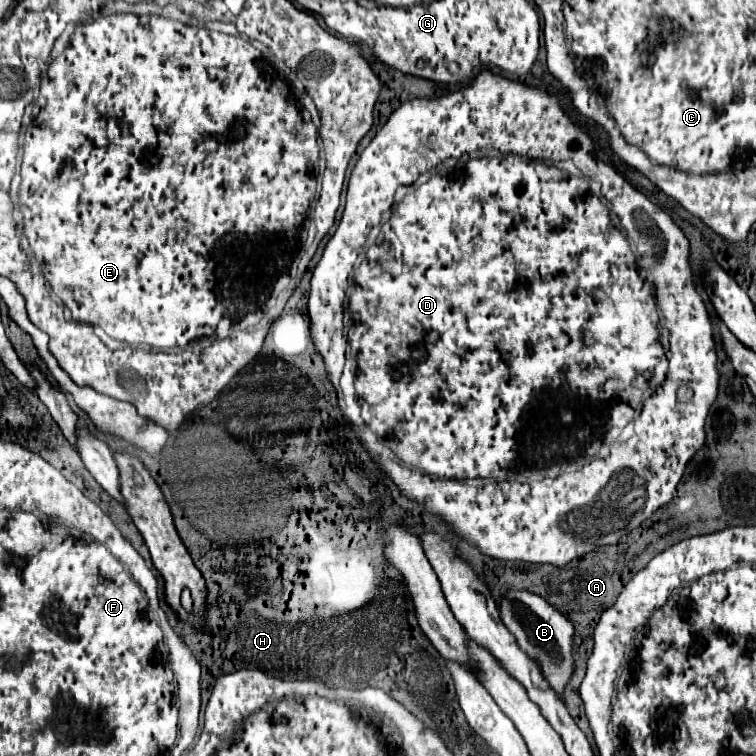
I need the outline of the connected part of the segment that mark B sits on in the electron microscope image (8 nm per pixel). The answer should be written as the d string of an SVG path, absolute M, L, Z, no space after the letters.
M508 590L500 602L500 616L506 628L514 634L520 648L540 664L546 680L550 686L562 694L564 686L568 684L574 672L574 658L572 658L572 636L574 626L572 622L562 616L554 606L550 606L544 598L530 594L526 590Z

